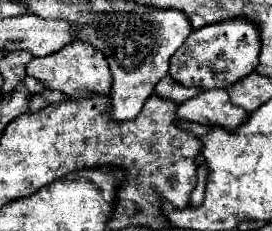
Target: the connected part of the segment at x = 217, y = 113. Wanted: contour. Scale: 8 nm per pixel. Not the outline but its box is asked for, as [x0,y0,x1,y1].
[178,90,248,132]

